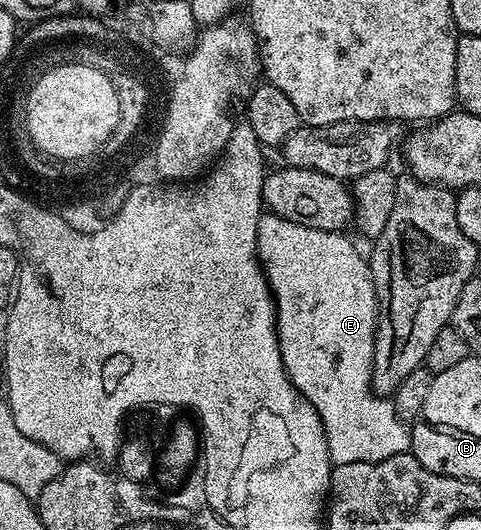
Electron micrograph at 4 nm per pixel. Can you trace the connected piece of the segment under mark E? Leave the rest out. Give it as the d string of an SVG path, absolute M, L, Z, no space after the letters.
M267 212L259 221L255 241L259 264L267 275L271 297L275 299L275 327L279 329L281 360L291 383L317 412L334 465L380 462L406 453L411 446L410 429L395 411L394 401L390 397L380 397L372 389L372 367L377 362L375 325L379 318L381 322L381 298L375 295L372 267L369 262L367 266L347 236L343 232L302 226L298 220Z

